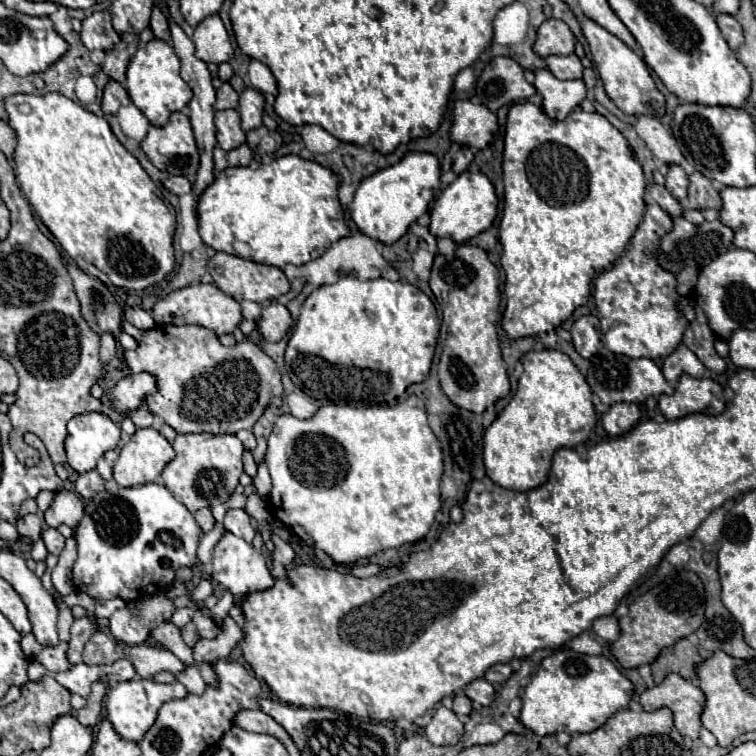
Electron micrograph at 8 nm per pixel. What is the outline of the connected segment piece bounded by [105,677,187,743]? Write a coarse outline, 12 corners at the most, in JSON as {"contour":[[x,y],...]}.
{"contour":[[143,677],[107,691],[107,717],[139,743],[165,701],[183,699],[179,681]]}

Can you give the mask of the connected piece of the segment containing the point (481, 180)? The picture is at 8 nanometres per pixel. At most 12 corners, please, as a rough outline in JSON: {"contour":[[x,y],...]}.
{"contour":[[463,171],[431,207],[435,237],[465,243],[497,217],[483,173]]}

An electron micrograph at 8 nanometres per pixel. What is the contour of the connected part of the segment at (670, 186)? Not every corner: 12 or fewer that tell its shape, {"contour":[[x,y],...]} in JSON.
{"contour":[[671,165],[665,187],[675,199],[687,197],[689,177],[681,165]]}

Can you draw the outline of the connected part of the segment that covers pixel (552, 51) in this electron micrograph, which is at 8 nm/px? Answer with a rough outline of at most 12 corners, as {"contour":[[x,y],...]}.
{"contour":[[561,19],[537,29],[539,57],[571,55],[575,37]]}

